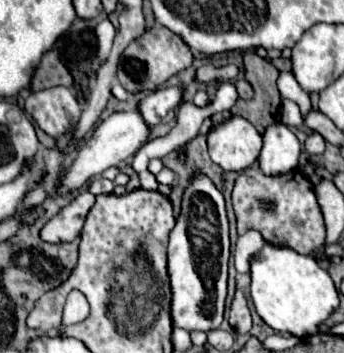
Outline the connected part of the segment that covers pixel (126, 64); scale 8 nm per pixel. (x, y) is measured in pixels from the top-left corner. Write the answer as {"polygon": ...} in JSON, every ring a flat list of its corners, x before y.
{"polygon":[[153,26,151,30,147,30,141,38,137,38,135,42,131,42,121,60,119,60,119,70,117,70,117,78,121,82,121,86,127,92,145,92,145,90,155,90,159,84,167,82,171,76,179,74,181,70,189,68,193,62,191,50,189,46,171,30,163,28,163,26]]}

